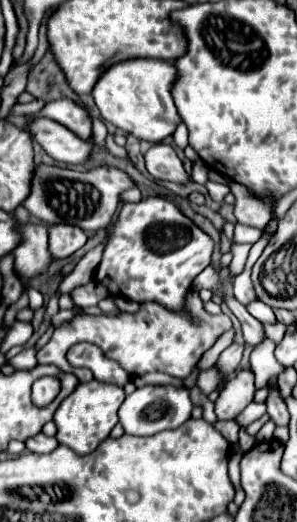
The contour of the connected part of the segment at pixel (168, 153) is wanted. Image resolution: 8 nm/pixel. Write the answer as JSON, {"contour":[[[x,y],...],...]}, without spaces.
{"contour":[[[156,143],[144,153],[146,171],[156,179],[168,179],[176,183],[186,183],[188,175],[174,151],[168,143]]]}

